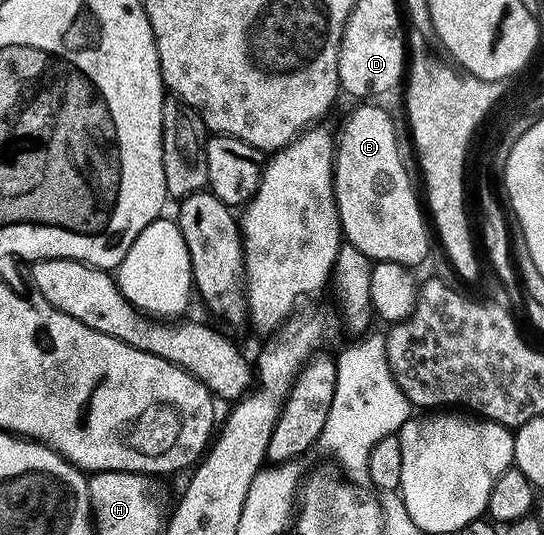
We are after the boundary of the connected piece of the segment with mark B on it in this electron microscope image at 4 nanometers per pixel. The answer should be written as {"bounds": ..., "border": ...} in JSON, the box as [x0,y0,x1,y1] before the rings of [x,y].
{"bounds":[335,106,431,268],"border":[[[379,106],[357,107],[344,120],[343,131],[338,131],[335,143],[335,198],[344,239],[364,253],[372,263],[396,262],[415,268],[418,262],[426,260],[431,242],[427,239],[429,226],[425,221],[425,210],[420,195],[418,198],[411,187],[411,178],[407,175],[407,166],[399,151],[399,138],[395,135],[395,122]]]}

